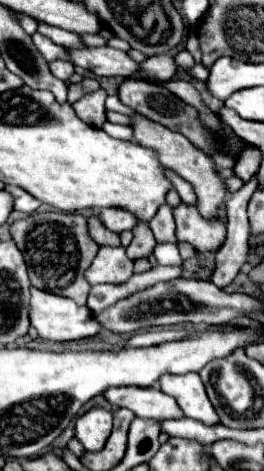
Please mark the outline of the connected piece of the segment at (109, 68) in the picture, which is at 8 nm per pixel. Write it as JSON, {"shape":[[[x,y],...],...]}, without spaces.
{"shape":[[[85,47],[85,49],[71,49],[73,65],[93,71],[97,77],[121,75],[131,77],[141,71],[141,65],[129,57],[129,53],[113,49],[113,47]]]}

